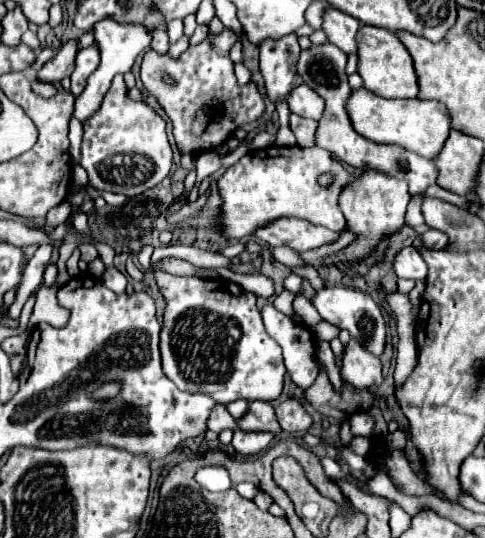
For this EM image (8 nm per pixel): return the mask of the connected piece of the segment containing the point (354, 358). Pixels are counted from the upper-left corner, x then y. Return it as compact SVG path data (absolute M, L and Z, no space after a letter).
M355 340L349 342L345 354L343 354L343 370L341 374L359 390L369 390L369 386L381 386L381 362L377 356L371 356L369 352L363 352Z

